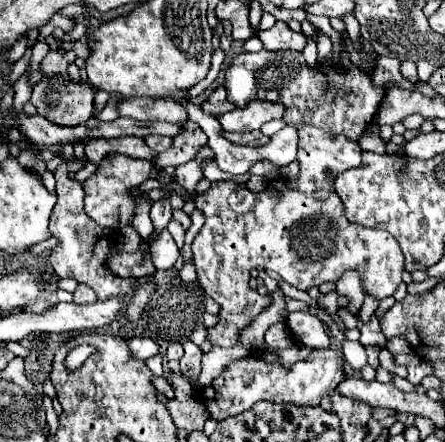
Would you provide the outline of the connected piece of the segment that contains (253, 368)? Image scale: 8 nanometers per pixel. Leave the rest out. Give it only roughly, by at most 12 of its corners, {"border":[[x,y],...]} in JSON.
{"border":[[325,348],[289,370],[241,358],[203,388],[211,418],[259,400],[317,406],[343,380]]}

